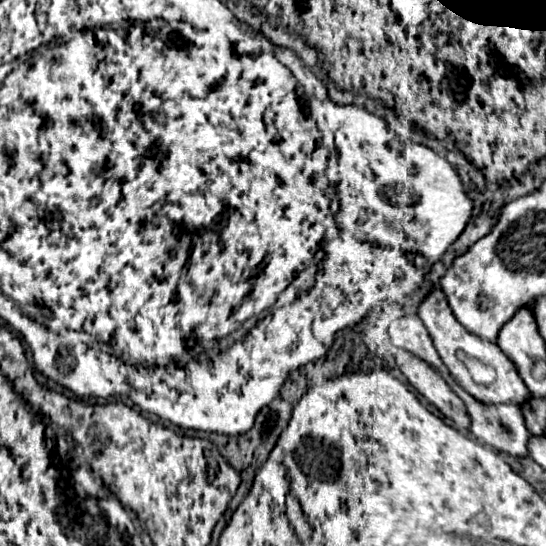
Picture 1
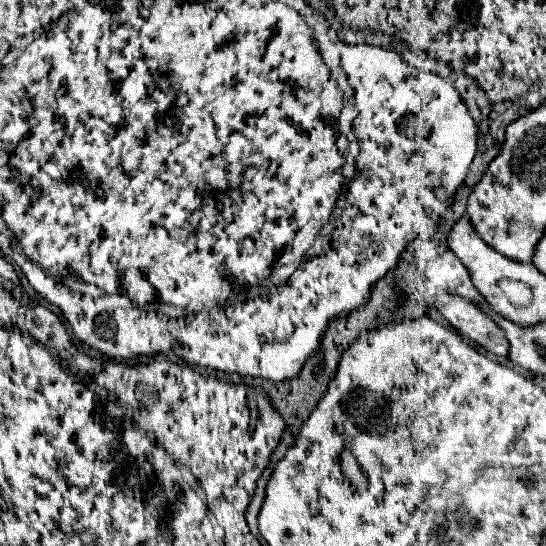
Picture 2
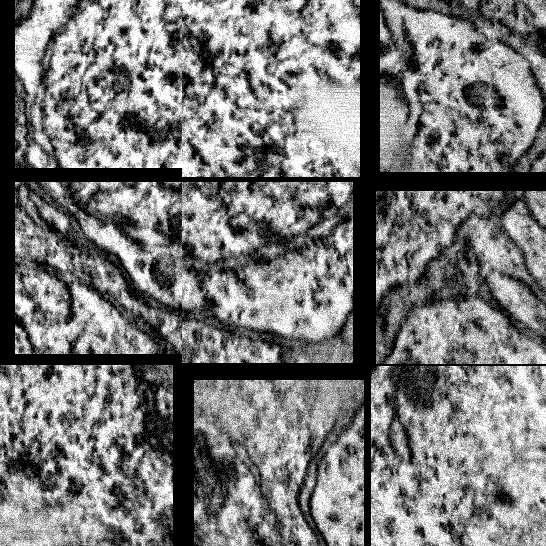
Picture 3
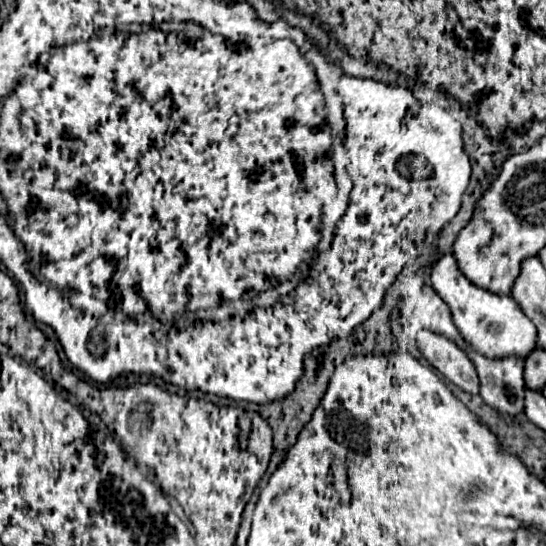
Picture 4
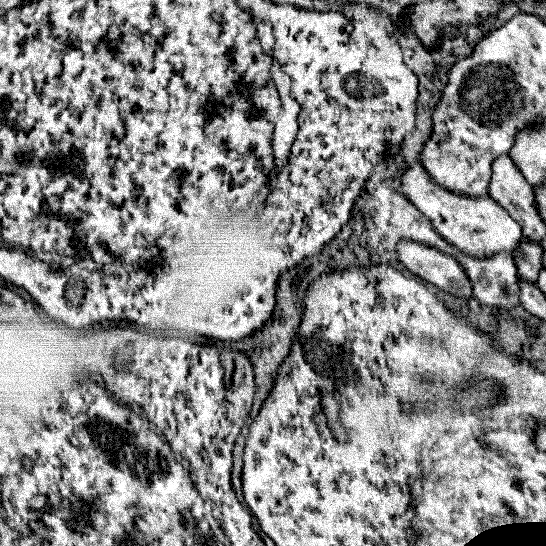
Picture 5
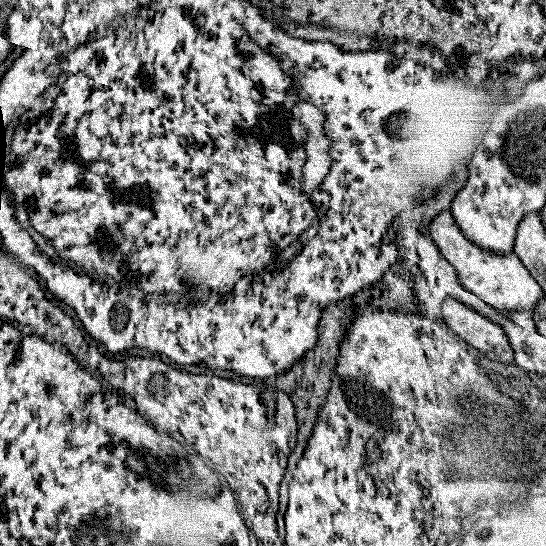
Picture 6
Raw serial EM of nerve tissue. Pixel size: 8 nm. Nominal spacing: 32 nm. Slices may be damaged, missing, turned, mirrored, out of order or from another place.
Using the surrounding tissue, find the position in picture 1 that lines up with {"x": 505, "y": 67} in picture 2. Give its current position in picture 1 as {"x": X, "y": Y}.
{"x": 500, "y": 147}

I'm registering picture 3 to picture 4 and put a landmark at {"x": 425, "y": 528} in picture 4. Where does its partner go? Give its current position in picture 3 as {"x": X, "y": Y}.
{"x": 494, "y": 475}

